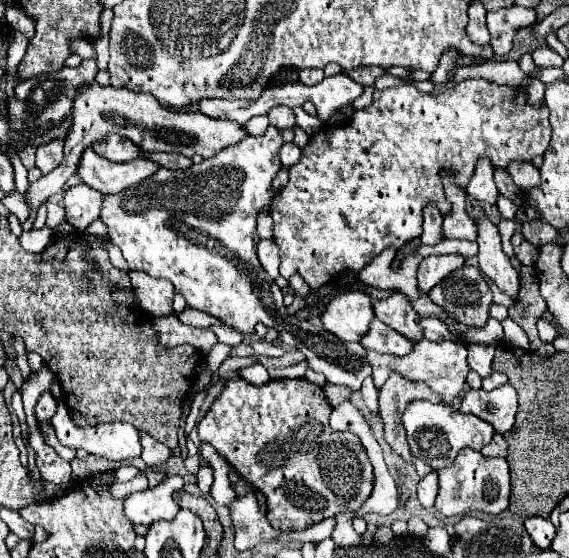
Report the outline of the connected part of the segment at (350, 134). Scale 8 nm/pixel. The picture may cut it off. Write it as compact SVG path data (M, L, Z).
M471 77L471 79L465 79L463 83L459 83L453 91L443 91L443 93L437 93L437 95L431 95L431 93L421 93L417 87L413 85L397 85L397 87L389 87L389 89L383 89L383 91L375 91L373 93L373 101L369 107L365 109L359 109L353 113L351 121L343 127L323 127L321 131L317 131L315 135L311 135L309 143L303 147L301 151L301 159L289 167L289 183L285 189L281 189L273 201L271 201L271 217L275 221L275 227L273 227L273 239L277 241L279 249L281 249L281 275L285 279L289 279L293 273L299 273L307 285L315 291L319 289L321 285L329 283L331 277L335 277L337 273L343 273L343 271L359 271L363 269L365 265L369 265L383 249L387 247L395 247L395 249L401 249L407 241L415 239L415 237L421 237L423 233L423 209L433 203L441 215L447 215L451 213L451 203L445 199L445 191L443 191L443 181L441 181L441 171L447 171L455 177L457 181L457 187L461 189L467 189L469 185L469 179L475 171L475 165L481 157L487 157L491 159L491 165L493 169L505 169L511 161L525 161L525 163L531 163L533 157L537 155L543 155L547 145L549 145L549 139L551 139L551 125L549 125L549 109L545 103L541 105L531 105L529 99L527 99L527 93L519 87L507 87L507 85L497 85L497 83L489 83L485 79L479 79L479 77Z

